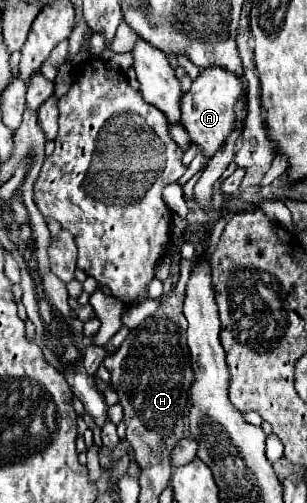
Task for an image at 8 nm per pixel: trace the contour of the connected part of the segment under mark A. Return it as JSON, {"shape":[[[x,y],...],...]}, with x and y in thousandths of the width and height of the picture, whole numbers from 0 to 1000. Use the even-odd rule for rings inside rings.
{"shape":[[[723,133],[658,137],[651,153],[632,157],[619,181],[599,185],[593,245],[612,260],[612,272],[651,292],[658,308],[691,312],[730,288],[736,272],[756,264],[762,241],[769,241],[762,209],[769,209],[782,185],[788,185],[788,161],[762,145],[749,145]]]}

